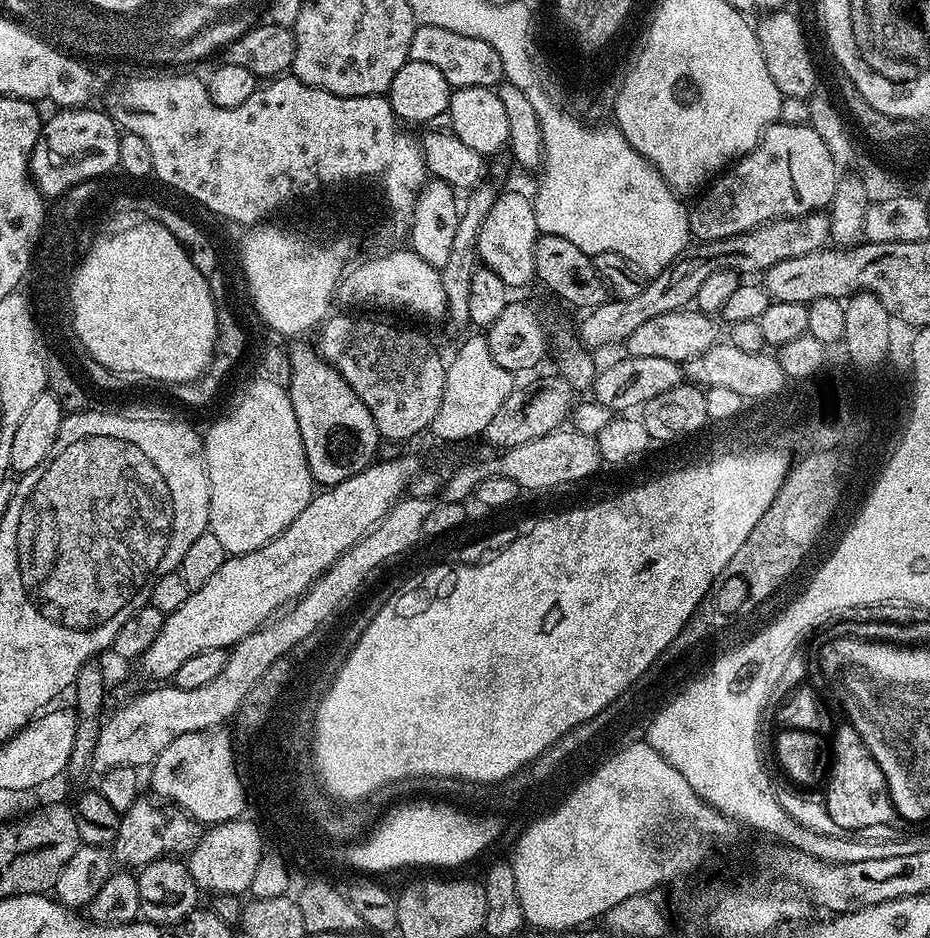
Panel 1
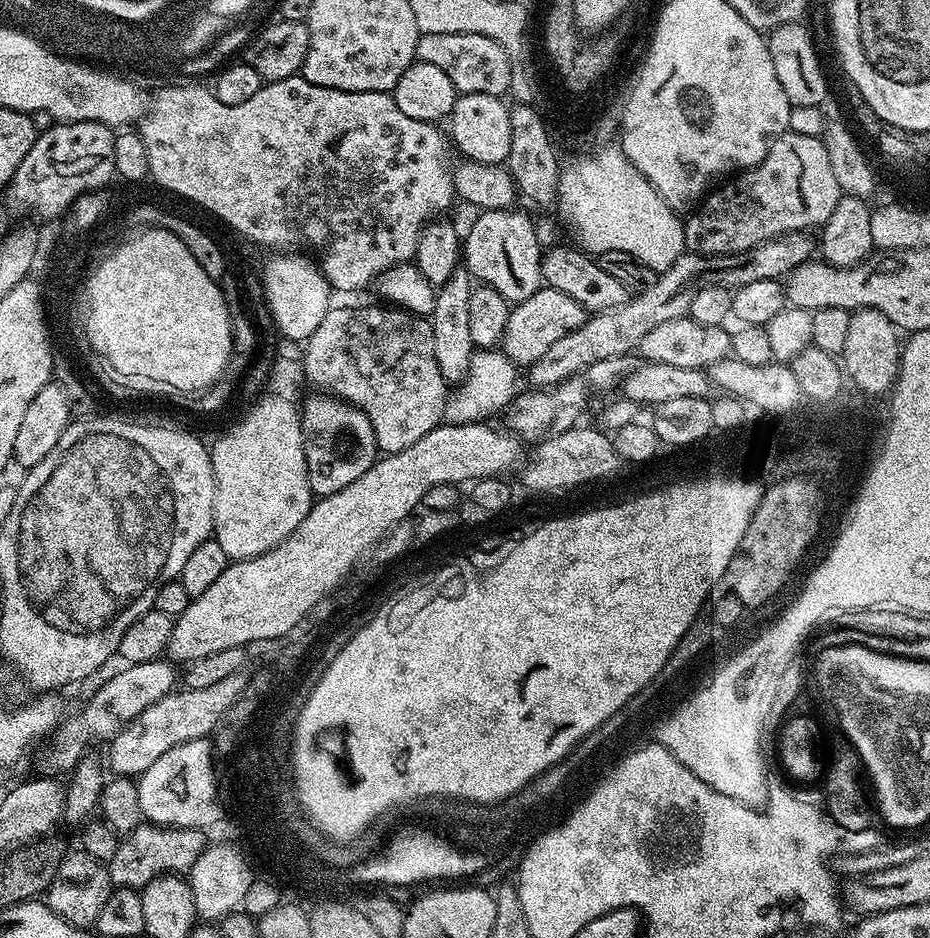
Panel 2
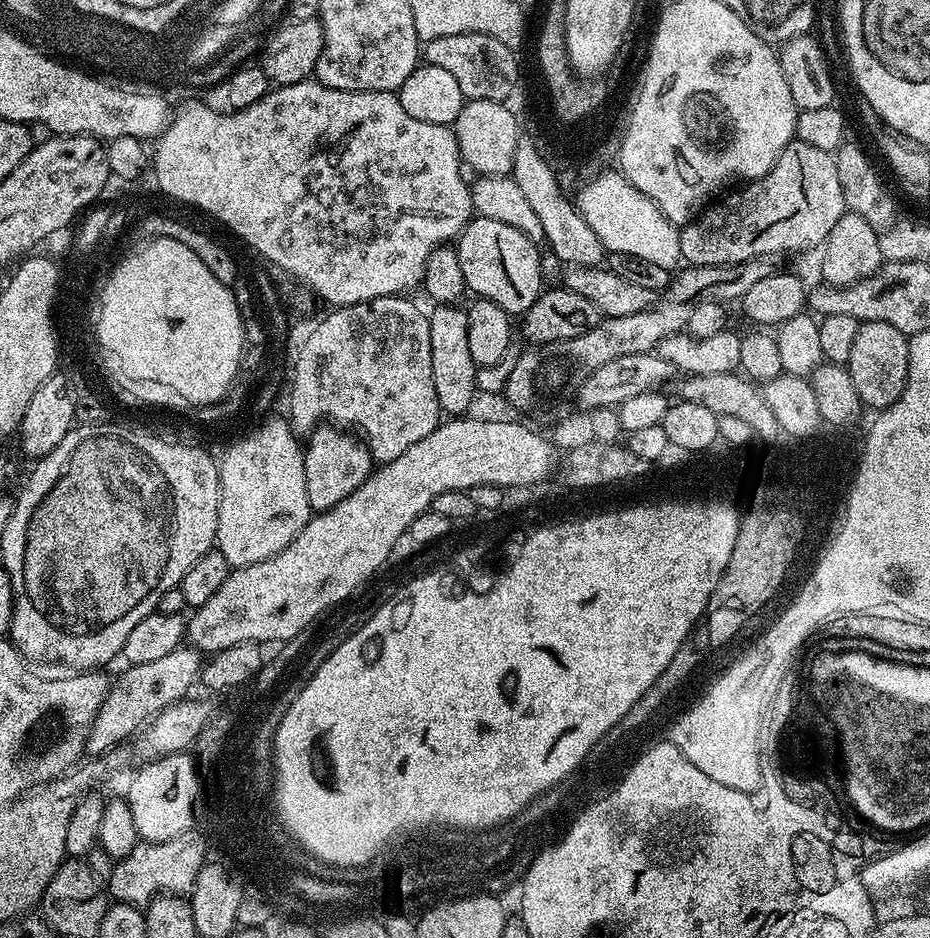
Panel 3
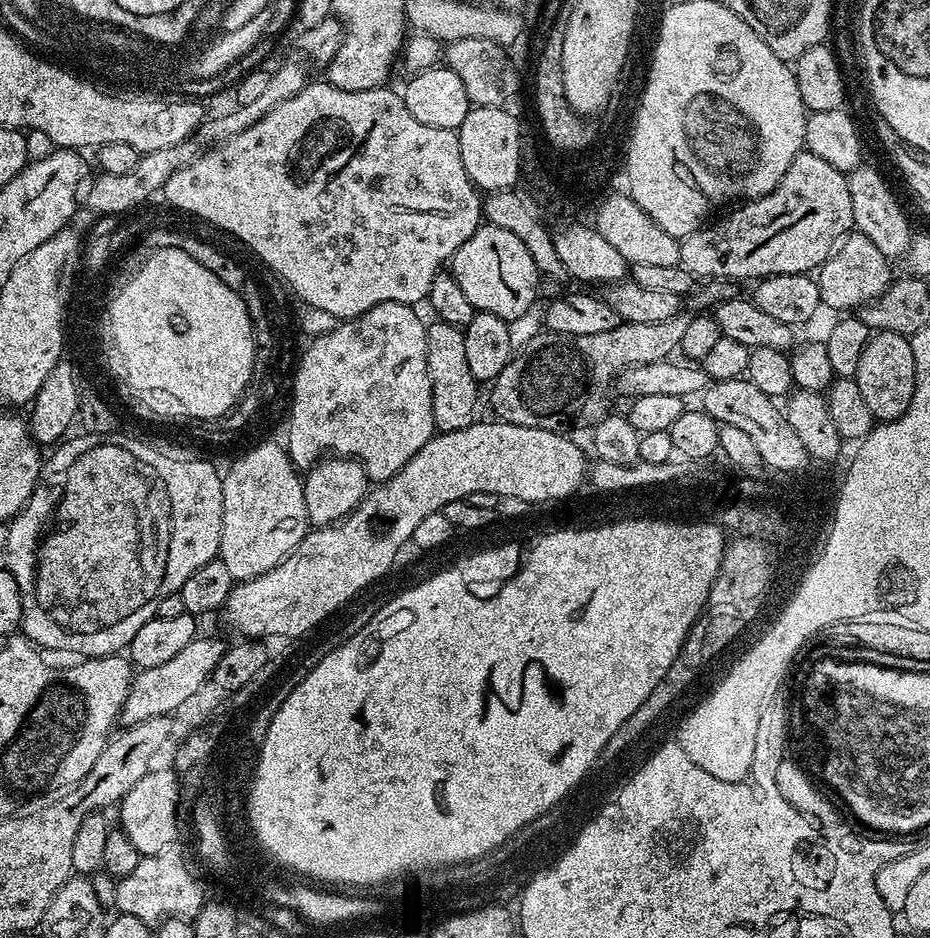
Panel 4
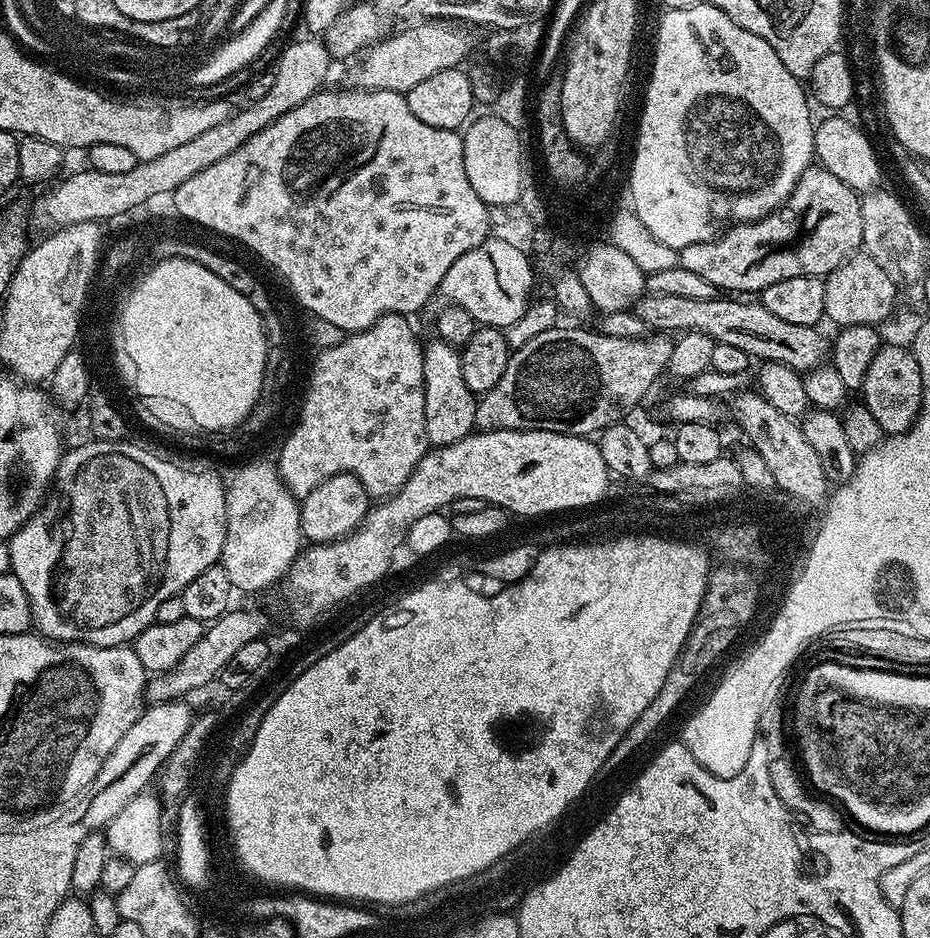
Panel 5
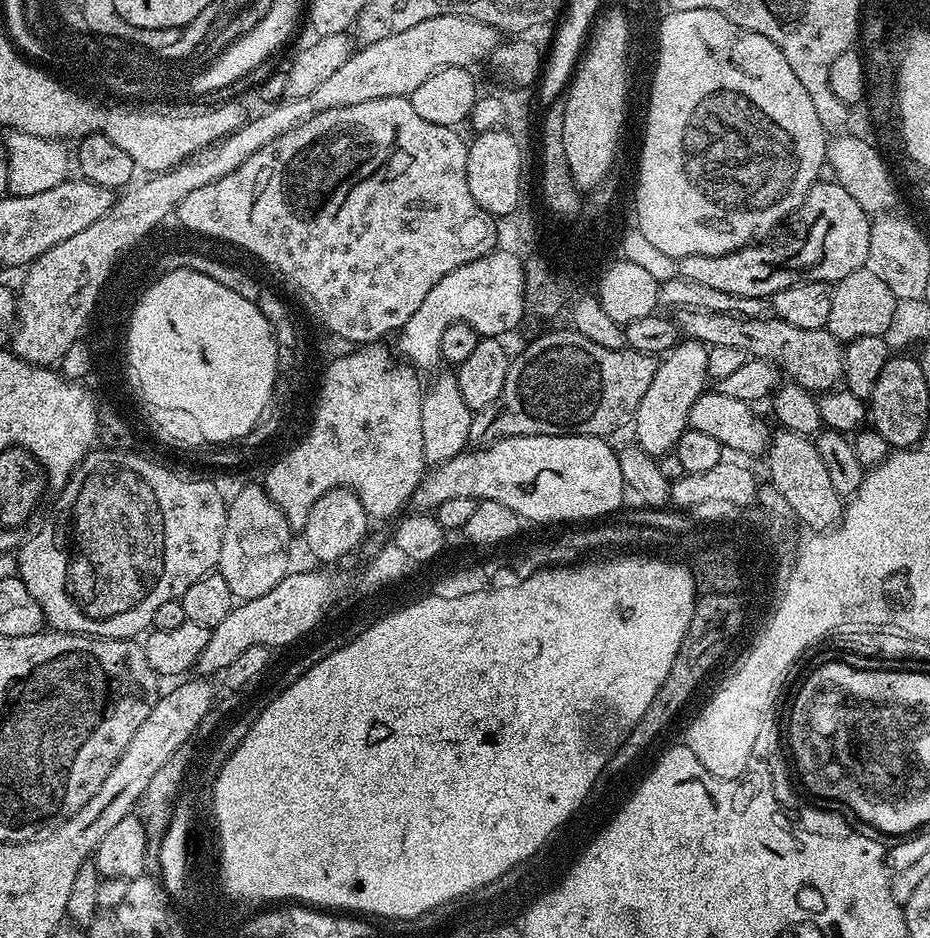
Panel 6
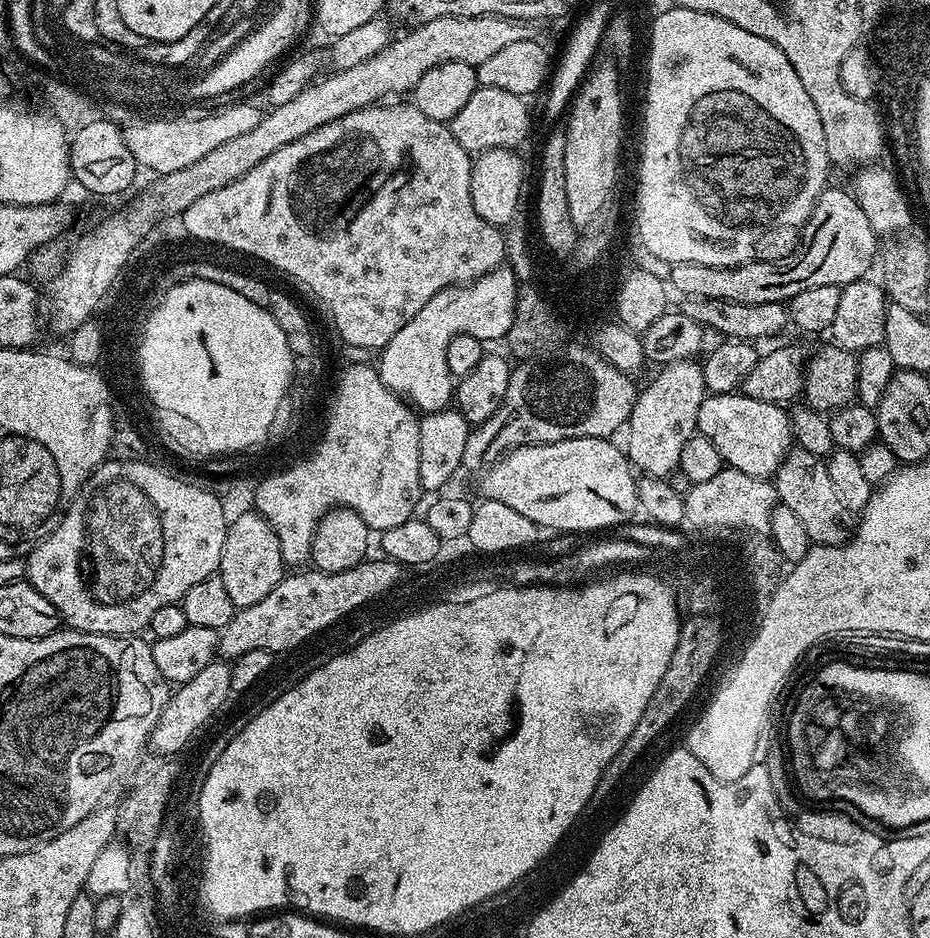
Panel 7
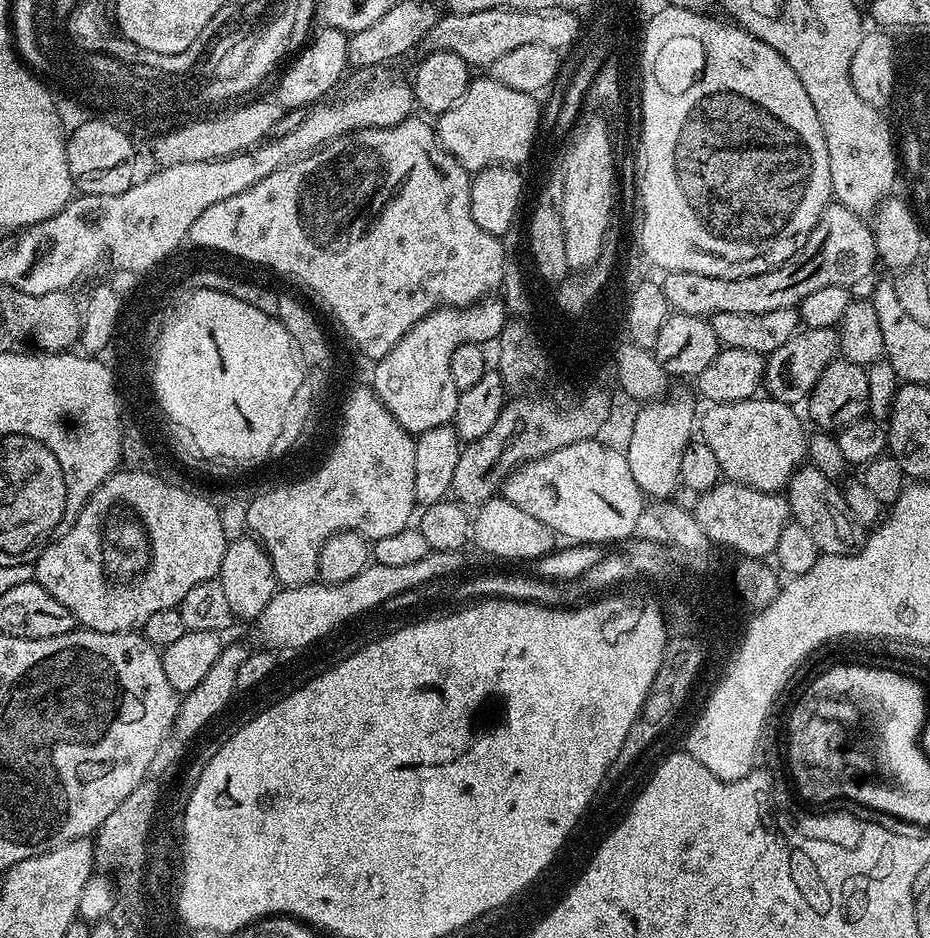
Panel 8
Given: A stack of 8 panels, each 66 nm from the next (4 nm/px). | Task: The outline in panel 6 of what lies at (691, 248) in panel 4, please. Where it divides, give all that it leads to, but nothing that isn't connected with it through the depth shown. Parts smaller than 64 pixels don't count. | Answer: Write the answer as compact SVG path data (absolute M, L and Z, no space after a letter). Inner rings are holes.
M816 183L792 213L786 224L788 240L753 242L747 244L745 248L739 248L737 252L721 256L706 254L682 256L678 260L679 275L690 278L690 282L702 282L713 290L726 290L726 294L738 294L742 298L770 298L778 290L786 290L786 286L794 286L802 282L822 282L832 286L851 272L861 271L868 263L870 250L869 213L864 212L862 206L858 206L858 202L854 202L854 198L850 198L850 194L846 194L846 190L840 184L824 183Z

